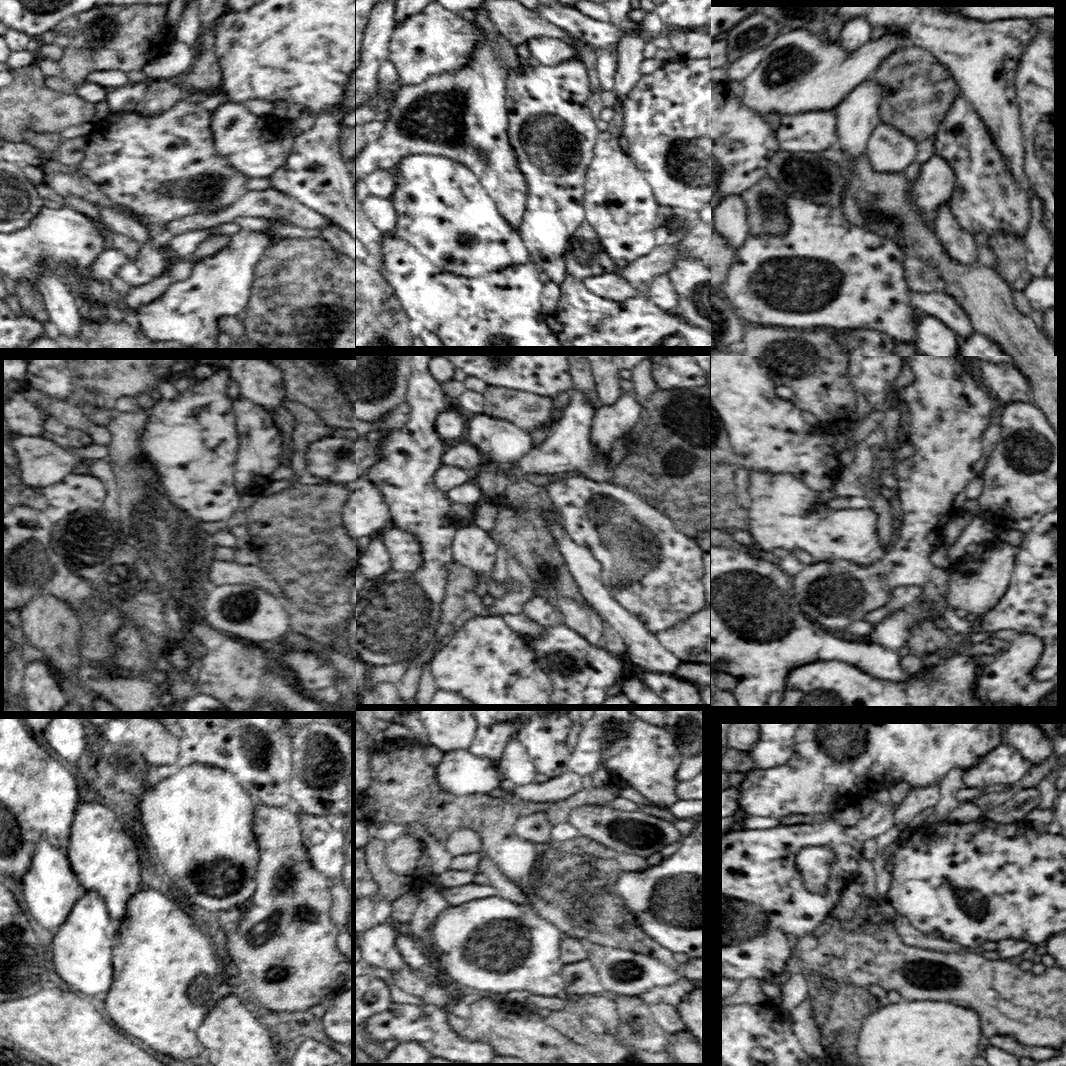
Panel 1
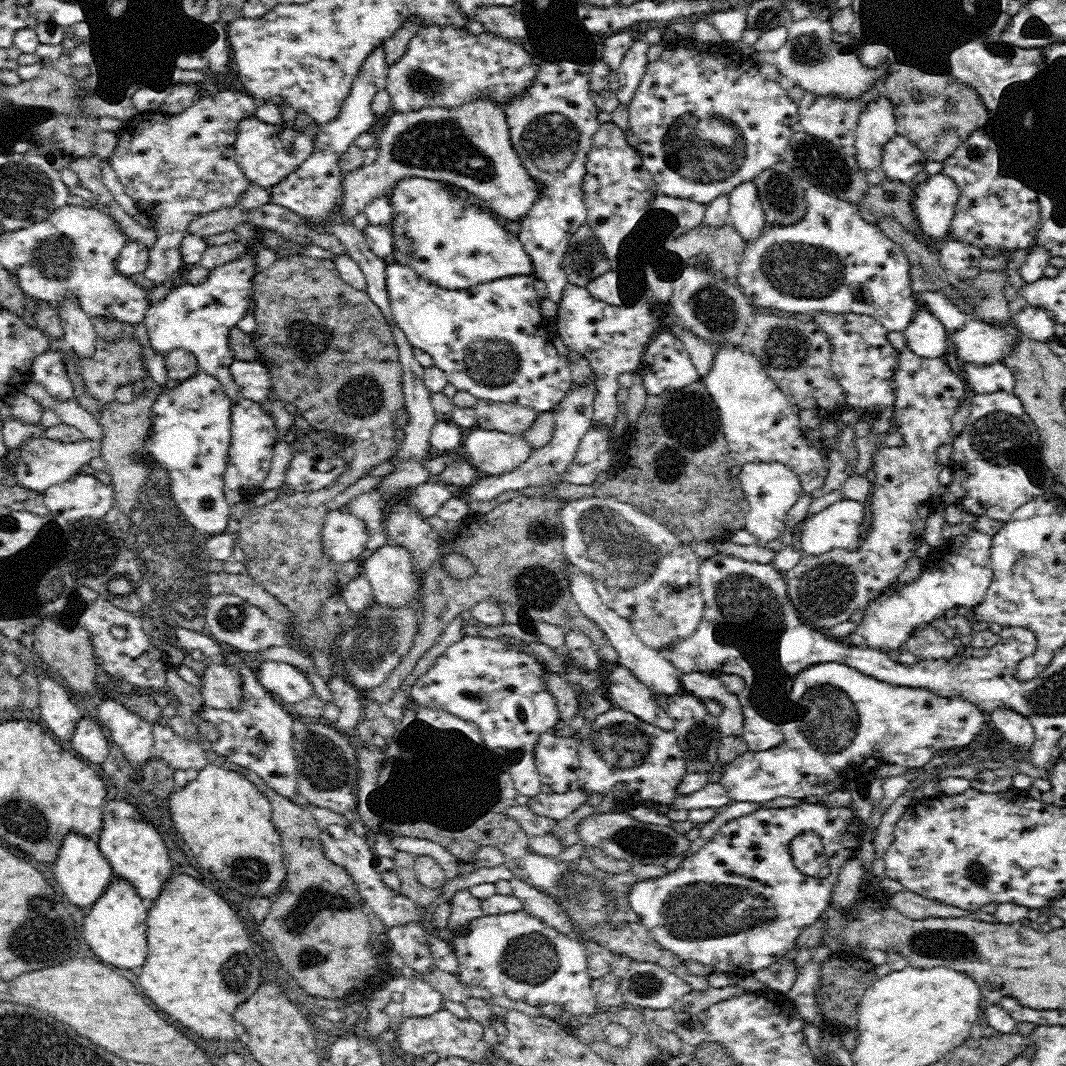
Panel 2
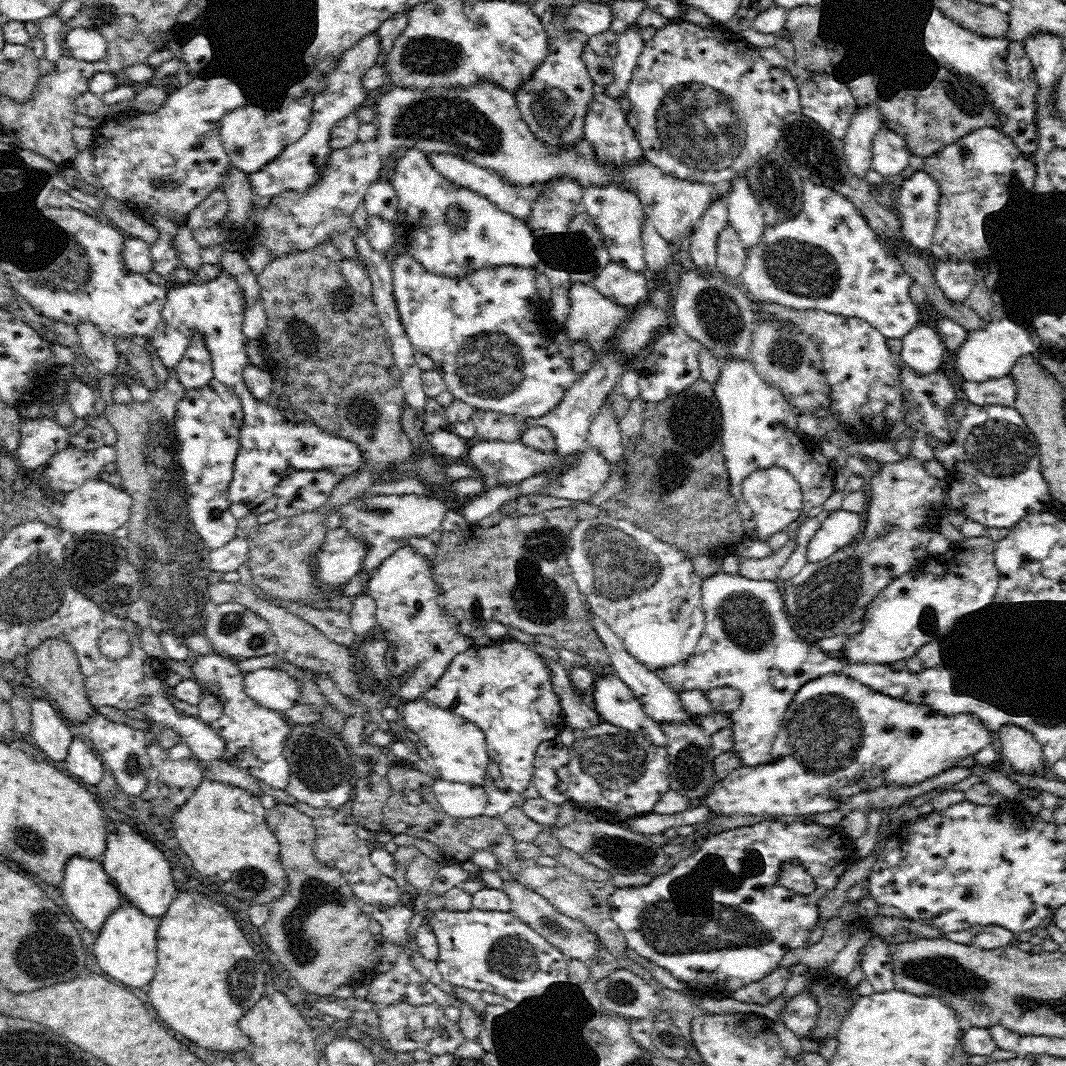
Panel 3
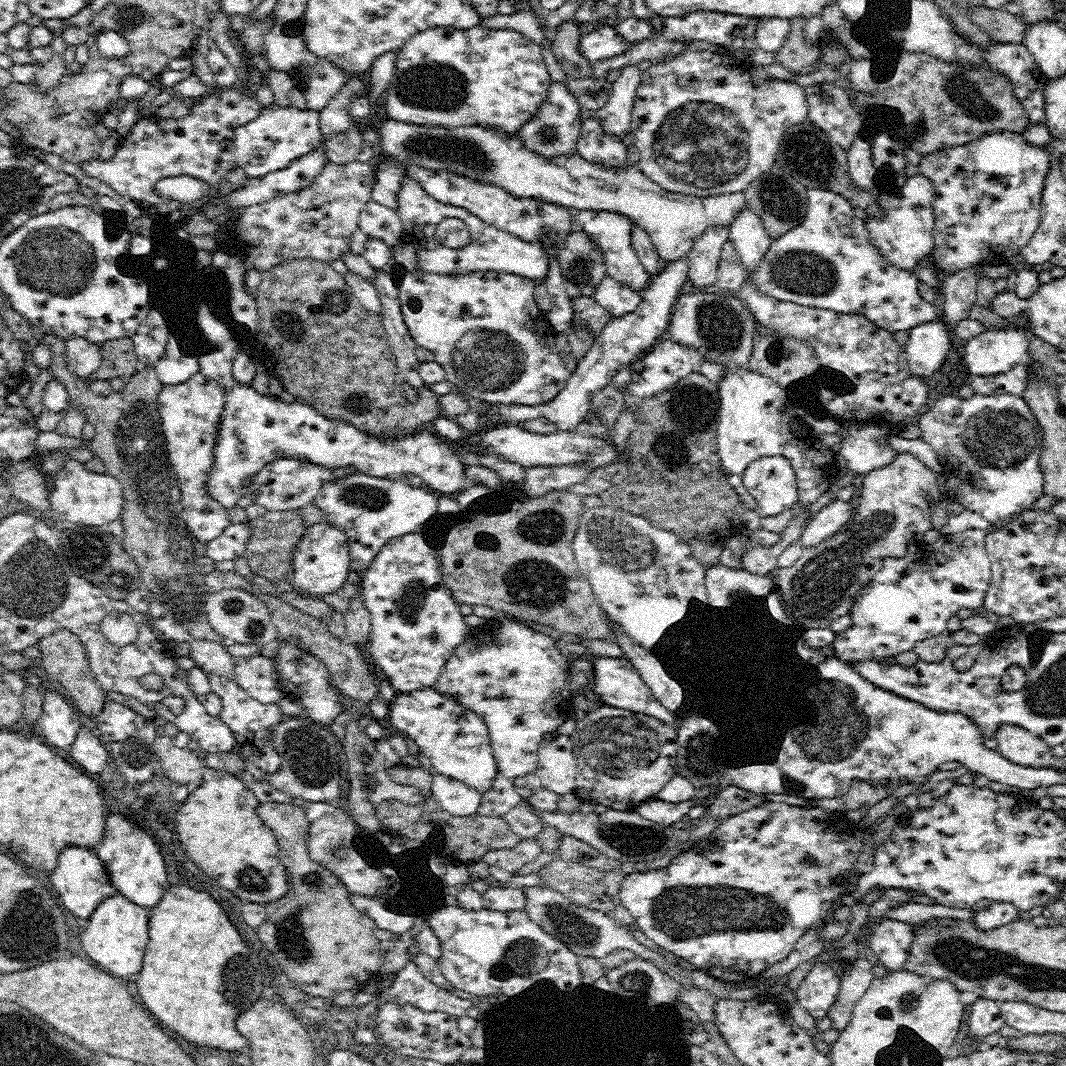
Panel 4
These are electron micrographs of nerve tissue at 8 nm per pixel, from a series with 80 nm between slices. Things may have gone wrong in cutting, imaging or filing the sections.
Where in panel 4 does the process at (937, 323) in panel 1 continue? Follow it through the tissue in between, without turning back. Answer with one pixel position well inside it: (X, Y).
(929, 347)

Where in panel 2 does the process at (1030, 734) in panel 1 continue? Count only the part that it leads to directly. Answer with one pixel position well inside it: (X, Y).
(1017, 731)

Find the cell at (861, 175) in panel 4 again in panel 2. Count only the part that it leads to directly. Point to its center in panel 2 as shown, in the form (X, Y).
(877, 126)

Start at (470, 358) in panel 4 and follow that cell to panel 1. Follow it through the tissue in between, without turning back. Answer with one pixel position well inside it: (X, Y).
(495, 328)

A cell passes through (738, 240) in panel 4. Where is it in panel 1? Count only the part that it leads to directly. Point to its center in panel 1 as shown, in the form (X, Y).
(730, 215)

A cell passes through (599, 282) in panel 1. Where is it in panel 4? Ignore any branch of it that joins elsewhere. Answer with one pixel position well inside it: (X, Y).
(620, 300)

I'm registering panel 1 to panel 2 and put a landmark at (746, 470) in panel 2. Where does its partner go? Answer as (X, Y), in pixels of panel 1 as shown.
(750, 471)

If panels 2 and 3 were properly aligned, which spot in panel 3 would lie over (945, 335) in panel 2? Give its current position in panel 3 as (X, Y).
(940, 344)

